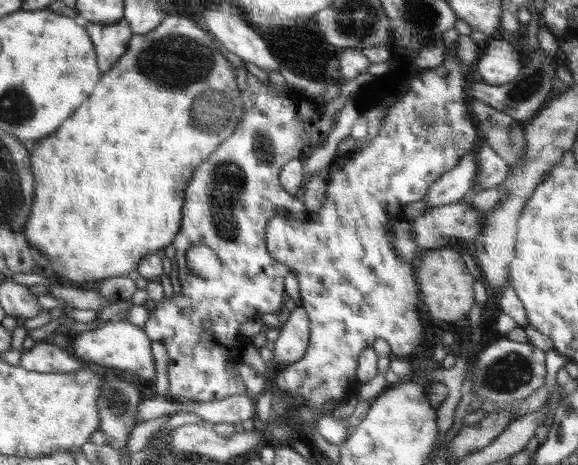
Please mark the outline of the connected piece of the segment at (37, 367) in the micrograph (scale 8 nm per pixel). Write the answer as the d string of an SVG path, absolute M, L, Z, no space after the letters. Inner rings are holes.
M35 342L34 347L23 351L19 366L23 369L38 372L76 372L85 364L75 360L69 352L60 349L55 344Z

